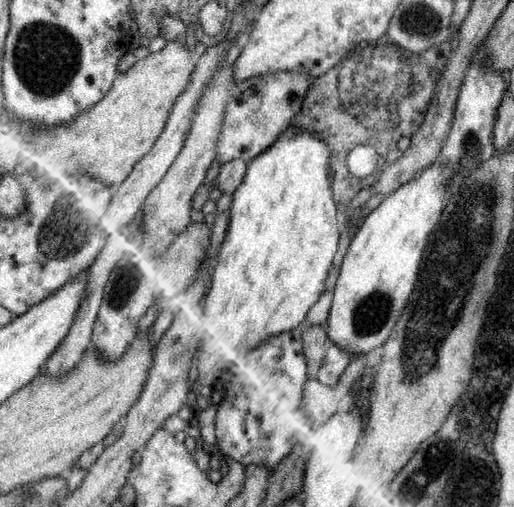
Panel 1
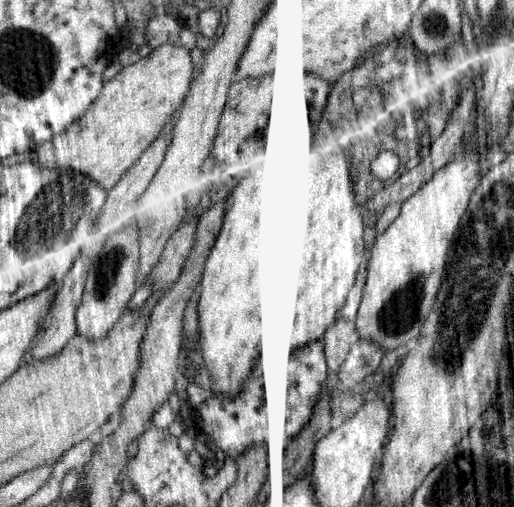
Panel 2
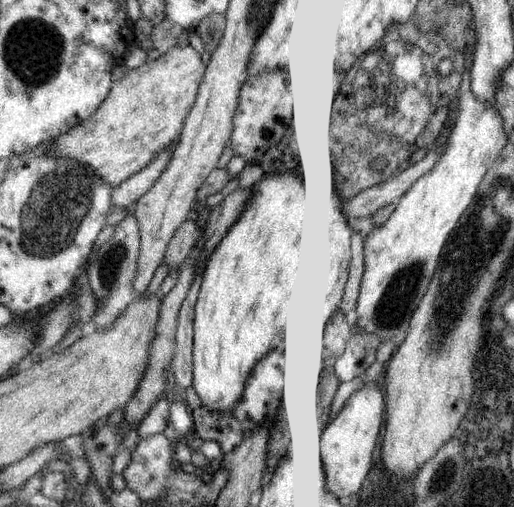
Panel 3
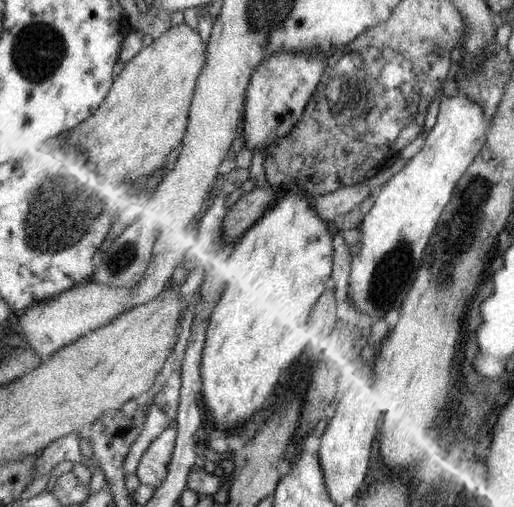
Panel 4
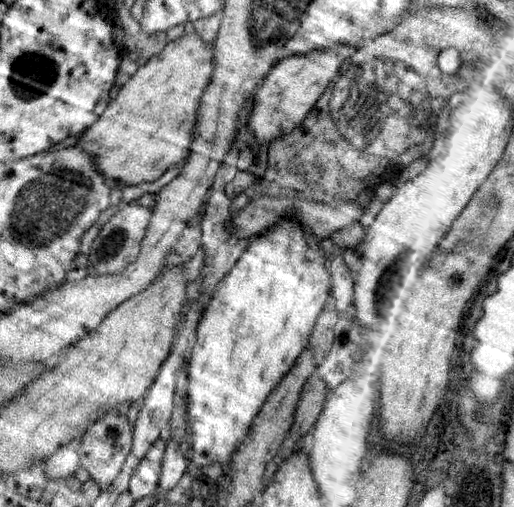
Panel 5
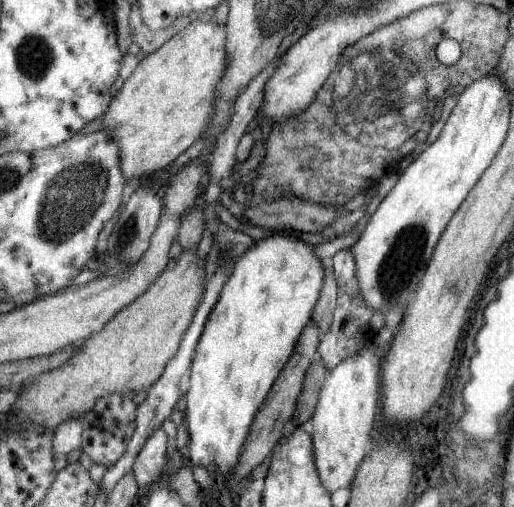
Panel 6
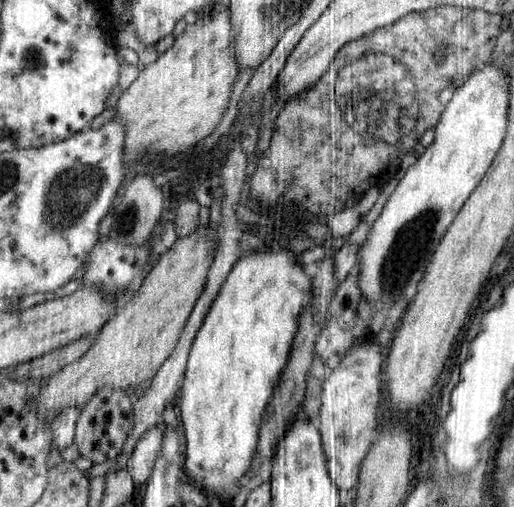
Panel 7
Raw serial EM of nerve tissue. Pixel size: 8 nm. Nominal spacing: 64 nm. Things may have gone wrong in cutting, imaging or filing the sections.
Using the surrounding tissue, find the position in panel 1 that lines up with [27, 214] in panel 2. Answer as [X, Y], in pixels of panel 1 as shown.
[45, 218]

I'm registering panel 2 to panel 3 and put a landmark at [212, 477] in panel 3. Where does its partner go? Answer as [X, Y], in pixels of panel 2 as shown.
[215, 473]

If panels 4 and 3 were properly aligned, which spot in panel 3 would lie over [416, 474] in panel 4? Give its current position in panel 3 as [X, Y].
[426, 468]

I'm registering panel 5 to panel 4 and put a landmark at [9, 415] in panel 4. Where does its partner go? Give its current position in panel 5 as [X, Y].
[4, 436]

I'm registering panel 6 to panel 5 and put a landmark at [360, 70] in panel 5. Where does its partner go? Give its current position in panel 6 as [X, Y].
[361, 58]

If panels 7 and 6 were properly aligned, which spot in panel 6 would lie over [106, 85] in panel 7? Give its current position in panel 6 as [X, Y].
[106, 81]

